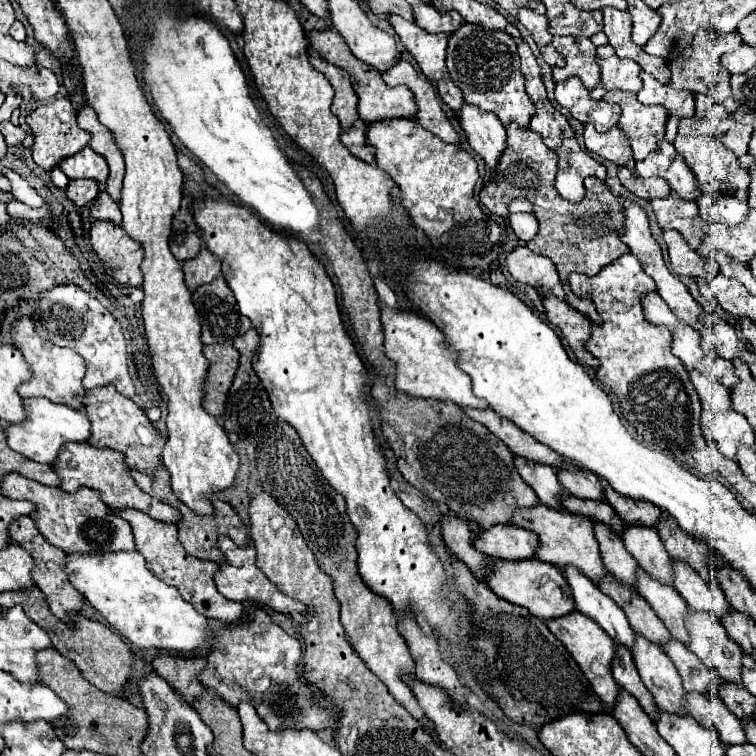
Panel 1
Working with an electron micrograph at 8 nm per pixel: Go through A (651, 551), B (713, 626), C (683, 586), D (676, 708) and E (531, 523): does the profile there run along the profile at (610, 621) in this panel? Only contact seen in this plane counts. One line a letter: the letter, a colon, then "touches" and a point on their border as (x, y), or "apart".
A: apart
B: apart
C: apart
D: touches (634, 642)
E: touches (581, 573)

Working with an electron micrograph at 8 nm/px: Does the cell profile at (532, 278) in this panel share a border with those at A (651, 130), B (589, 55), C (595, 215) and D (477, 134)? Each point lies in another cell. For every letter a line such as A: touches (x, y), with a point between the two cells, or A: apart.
A: apart
B: apart
C: touches (553, 265)
D: apart

